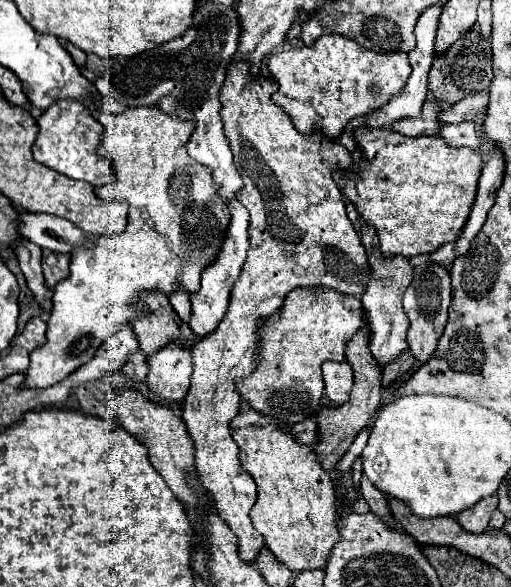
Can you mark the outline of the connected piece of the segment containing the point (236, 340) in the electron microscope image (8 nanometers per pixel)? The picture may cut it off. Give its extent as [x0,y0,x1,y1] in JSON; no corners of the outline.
[182,60,370,562]

